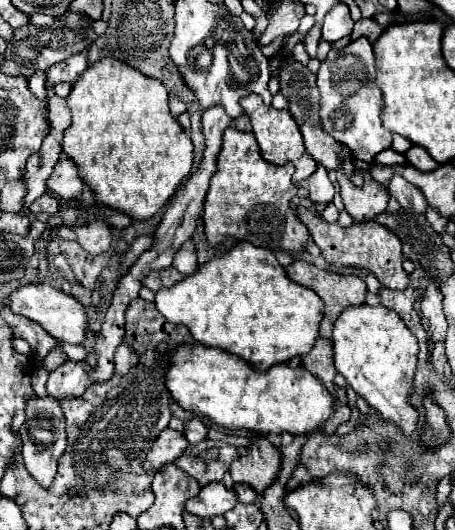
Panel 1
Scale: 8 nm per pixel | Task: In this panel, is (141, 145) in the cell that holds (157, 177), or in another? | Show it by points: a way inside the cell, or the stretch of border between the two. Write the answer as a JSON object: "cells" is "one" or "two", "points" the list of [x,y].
{"cells":"one","points":[[147,172]]}

